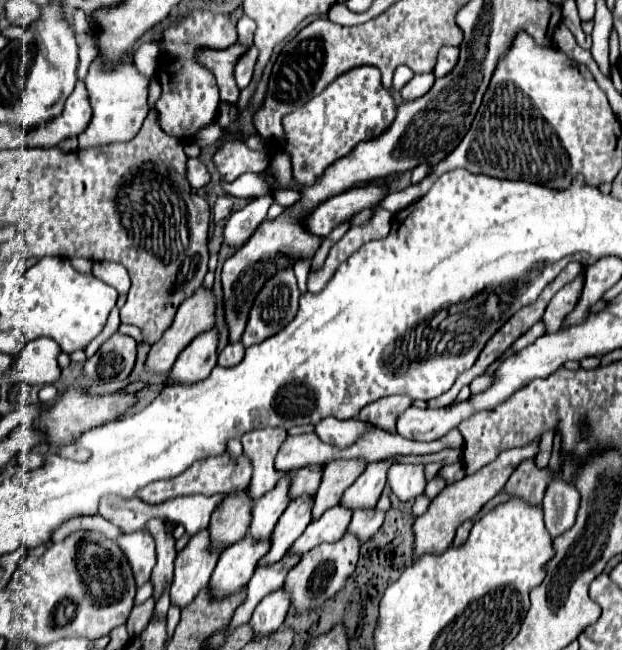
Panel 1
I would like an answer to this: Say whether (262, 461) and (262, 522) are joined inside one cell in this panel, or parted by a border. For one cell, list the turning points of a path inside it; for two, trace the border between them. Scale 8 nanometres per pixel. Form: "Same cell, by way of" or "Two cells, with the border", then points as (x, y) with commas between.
Two cells, with the border (253, 502), (264, 496), (269, 490), (275, 488), (275, 484), (286, 473)

